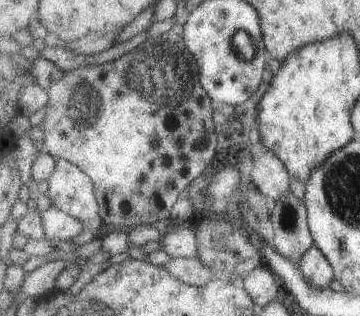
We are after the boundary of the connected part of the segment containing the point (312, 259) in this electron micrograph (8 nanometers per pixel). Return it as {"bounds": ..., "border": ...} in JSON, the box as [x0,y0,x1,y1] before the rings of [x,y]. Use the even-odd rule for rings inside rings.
{"bounds":[300,244,336,289],"border":[[[316,244],[303,255],[300,267],[305,278],[318,289],[330,289],[336,280],[333,265]]]}

